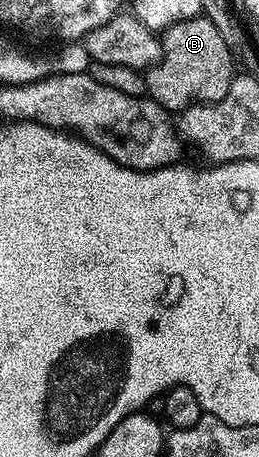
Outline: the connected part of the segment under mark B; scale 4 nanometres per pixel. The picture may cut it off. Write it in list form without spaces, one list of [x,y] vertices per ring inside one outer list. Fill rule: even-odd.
[[[205,17],[180,21],[172,25],[161,36],[162,60],[155,67],[149,68],[145,72],[146,95],[154,102],[162,106],[167,113],[181,113],[195,103],[215,103],[228,93],[230,80],[235,78],[234,71],[235,52],[230,51],[228,45],[224,45],[224,40],[220,37],[219,30],[216,29],[212,21]]]

